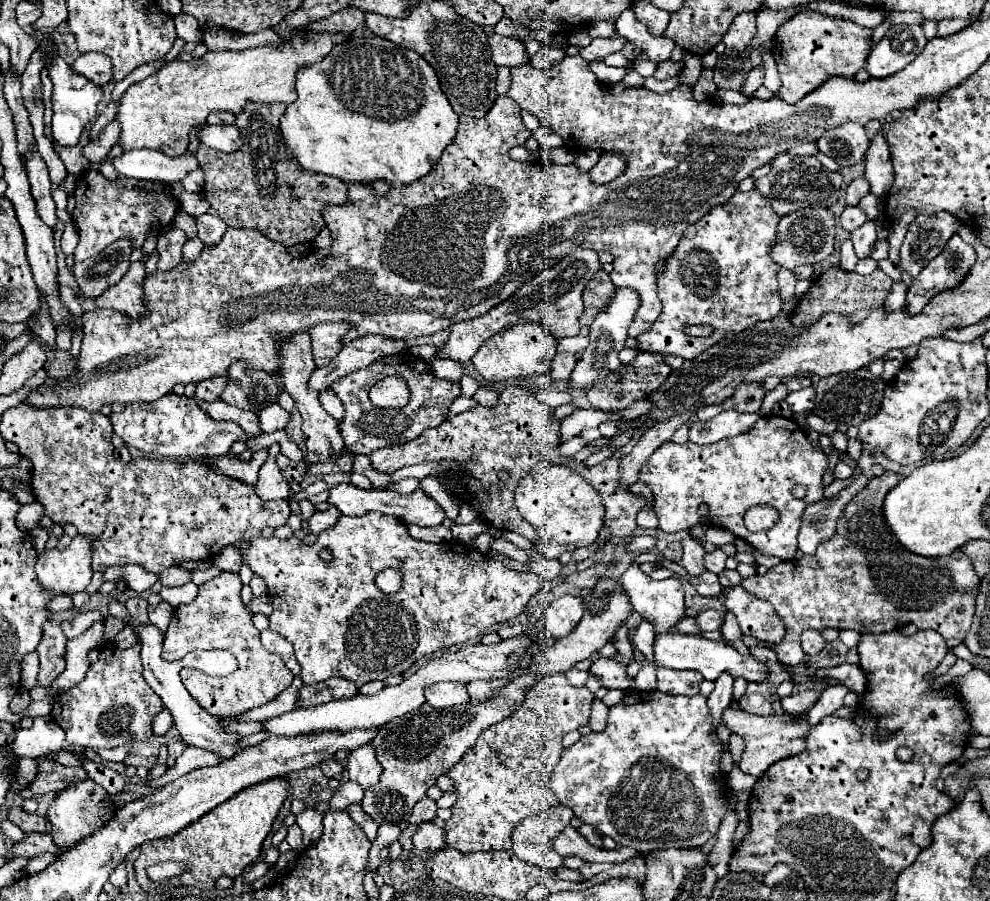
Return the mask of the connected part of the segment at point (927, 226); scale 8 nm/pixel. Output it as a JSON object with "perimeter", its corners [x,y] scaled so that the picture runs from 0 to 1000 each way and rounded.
{"perimeter":[[[949,235],[945,240],[927,240],[911,269],[909,275],[909,300],[927,306],[927,302],[943,286],[956,269],[968,257],[970,244],[960,235]]]}

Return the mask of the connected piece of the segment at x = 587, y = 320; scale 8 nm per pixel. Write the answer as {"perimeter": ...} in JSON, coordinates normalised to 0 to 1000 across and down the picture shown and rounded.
{"perimeter":[[[606,300],[600,304],[600,311],[590,322],[590,346],[586,351],[586,362],[596,362],[600,351],[612,342],[612,337],[618,333],[618,324],[622,317],[616,313],[616,306]]]}

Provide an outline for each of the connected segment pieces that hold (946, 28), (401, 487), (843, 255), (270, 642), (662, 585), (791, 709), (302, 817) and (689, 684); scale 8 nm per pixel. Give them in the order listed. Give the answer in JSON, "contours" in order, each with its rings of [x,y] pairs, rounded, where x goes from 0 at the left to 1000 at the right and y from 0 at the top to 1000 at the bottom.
{"contours":[[[[954,20],[949,22],[947,27],[947,38],[956,40],[956,38],[964,38],[964,36],[970,36],[972,31],[980,29],[982,22],[968,22],[968,20]]],[[[408,531],[408,533],[404,533],[404,535],[400,535],[396,539],[396,544],[404,546],[404,548],[414,548],[418,544],[424,544],[424,542],[426,542],[424,539],[424,533],[420,533],[420,531]]],[[[853,266],[851,273],[848,273],[848,291],[846,291],[846,295],[848,295],[853,302],[863,302],[865,291],[867,291],[867,286],[865,286],[865,282],[863,282],[861,266]]],[[[267,699],[267,701],[265,701],[265,715],[267,715],[267,719],[269,719],[271,724],[281,726],[281,728],[287,733],[287,737],[293,741],[293,746],[295,746],[297,750],[303,748],[303,737],[299,735],[297,724],[295,724],[295,715],[293,715],[291,710],[287,710],[285,706],[281,706],[281,704],[275,701],[275,699]]],[[[638,626],[630,637],[628,637],[628,648],[632,653],[632,659],[636,661],[636,668],[640,677],[655,690],[661,693],[661,706],[681,701],[681,695],[693,684],[693,673],[691,673],[691,653],[685,642],[675,642],[675,644],[659,644],[653,639],[644,626]]],[[[808,766],[808,768],[802,768],[798,772],[792,772],[788,779],[790,779],[792,790],[808,792],[808,790],[818,788],[826,775],[828,775],[828,768],[824,768],[824,766]]],[[[307,899],[305,903],[301,903],[299,915],[305,921],[305,930],[309,939],[315,939],[323,932],[326,916],[325,916],[325,901],[319,899]]],[[[665,741],[665,766],[673,768],[673,770],[701,772],[701,770],[705,770],[705,761],[709,755],[711,752],[705,746]]]]}

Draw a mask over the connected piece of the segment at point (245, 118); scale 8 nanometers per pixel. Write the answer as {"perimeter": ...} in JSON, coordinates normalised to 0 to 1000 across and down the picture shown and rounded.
{"perimeter":[[[251,115],[246,124],[238,131],[238,140],[244,144],[246,162],[244,166],[236,171],[216,169],[214,164],[208,164],[206,160],[200,162],[200,180],[206,189],[206,220],[212,224],[210,238],[222,240],[230,252],[253,253],[265,257],[269,264],[283,269],[285,273],[297,273],[317,266],[317,262],[325,255],[327,242],[325,233],[333,226],[352,226],[352,206],[343,200],[333,200],[333,195],[309,191],[299,173],[289,162],[285,149],[283,149],[283,131],[287,127],[287,115]]]}

